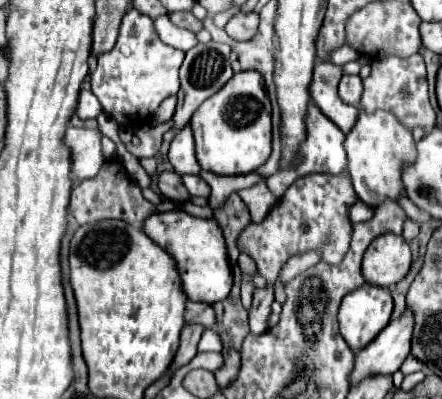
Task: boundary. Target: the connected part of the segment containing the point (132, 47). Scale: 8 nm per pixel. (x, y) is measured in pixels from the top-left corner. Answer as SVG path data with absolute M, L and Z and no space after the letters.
M131 8L123 16L117 44L113 46L113 50L109 50L109 52L105 52L105 54L99 56L97 68L89 76L91 78L91 92L99 98L105 114L109 114L121 126L135 130L135 128L139 128L139 126L143 126L143 124L149 122L151 114L157 110L157 106L167 96L179 92L179 68L181 68L183 58L185 58L185 52L181 52L177 48L171 48L171 46L167 46L167 44L163 44L159 40L157 32L153 28L153 20L149 16L143 16L139 10Z

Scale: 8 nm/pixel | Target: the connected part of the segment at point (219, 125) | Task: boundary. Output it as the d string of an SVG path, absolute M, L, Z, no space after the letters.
M237 72L191 118L195 154L203 170L223 176L255 172L271 154L271 102L259 72Z

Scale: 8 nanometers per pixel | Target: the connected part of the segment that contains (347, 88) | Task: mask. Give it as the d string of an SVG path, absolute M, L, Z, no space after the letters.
M343 76L341 82L339 82L339 96L343 102L347 104L353 104L353 106L359 106L359 100L361 100L361 94L363 94L363 82L359 76Z

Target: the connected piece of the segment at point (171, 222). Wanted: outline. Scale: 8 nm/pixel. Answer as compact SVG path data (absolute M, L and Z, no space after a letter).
M179 208L167 212L155 212L145 220L143 230L151 240L155 240L163 250L167 250L179 268L183 290L193 302L219 302L223 300L233 286L233 274L227 258L223 230L215 218L197 218Z

